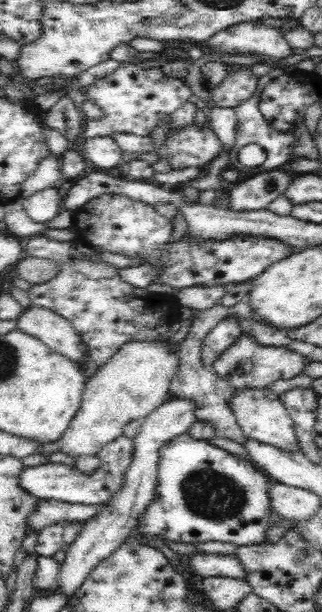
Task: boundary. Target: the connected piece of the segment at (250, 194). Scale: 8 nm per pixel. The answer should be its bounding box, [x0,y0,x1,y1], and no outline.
[228,168,292,211]

